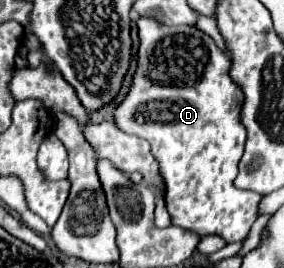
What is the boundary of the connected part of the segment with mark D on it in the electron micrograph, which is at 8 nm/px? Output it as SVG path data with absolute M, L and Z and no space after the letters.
M141 17L139 19L139 39L141 39L141 43L139 43L139 59L137 59L137 71L135 71L135 77L133 77L133 87L131 87L129 95L125 97L125 101L117 107L115 123L117 123L117 127L121 131L137 135L137 137L147 139L151 143L151 153L159 161L159 171L163 175L165 203L167 203L167 209L169 209L173 225L183 227L187 231L193 231L193 229L223 229L223 231L193 231L193 233L197 233L199 237L217 235L217 237L223 237L225 243L241 243L247 237L253 221L257 219L257 205L261 201L261 195L257 195L253 191L241 191L241 189L233 187L233 179L237 177L237 163L239 163L239 159L243 155L243 145L245 145L247 131L245 131L245 127L241 123L241 103L245 101L243 99L243 91L229 75L231 59L215 45L215 41L209 35L205 35L203 31L199 31L195 27L165 27L165 25L159 25L159 23L153 25L153 23L149 23L149 19Z

